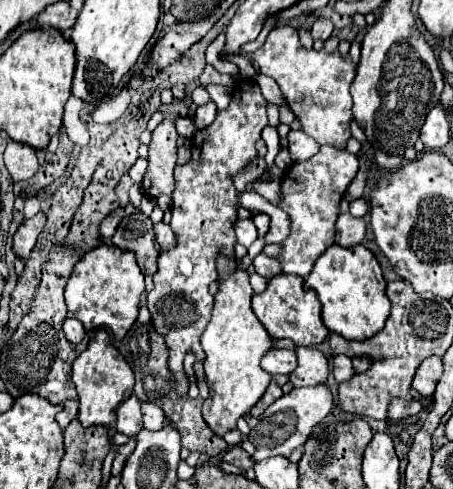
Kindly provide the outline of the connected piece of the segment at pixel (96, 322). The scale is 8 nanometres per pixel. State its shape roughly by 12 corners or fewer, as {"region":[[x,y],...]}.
{"region":[[106,244],[76,262],[64,288],[86,330],[122,340],[144,274]]}

